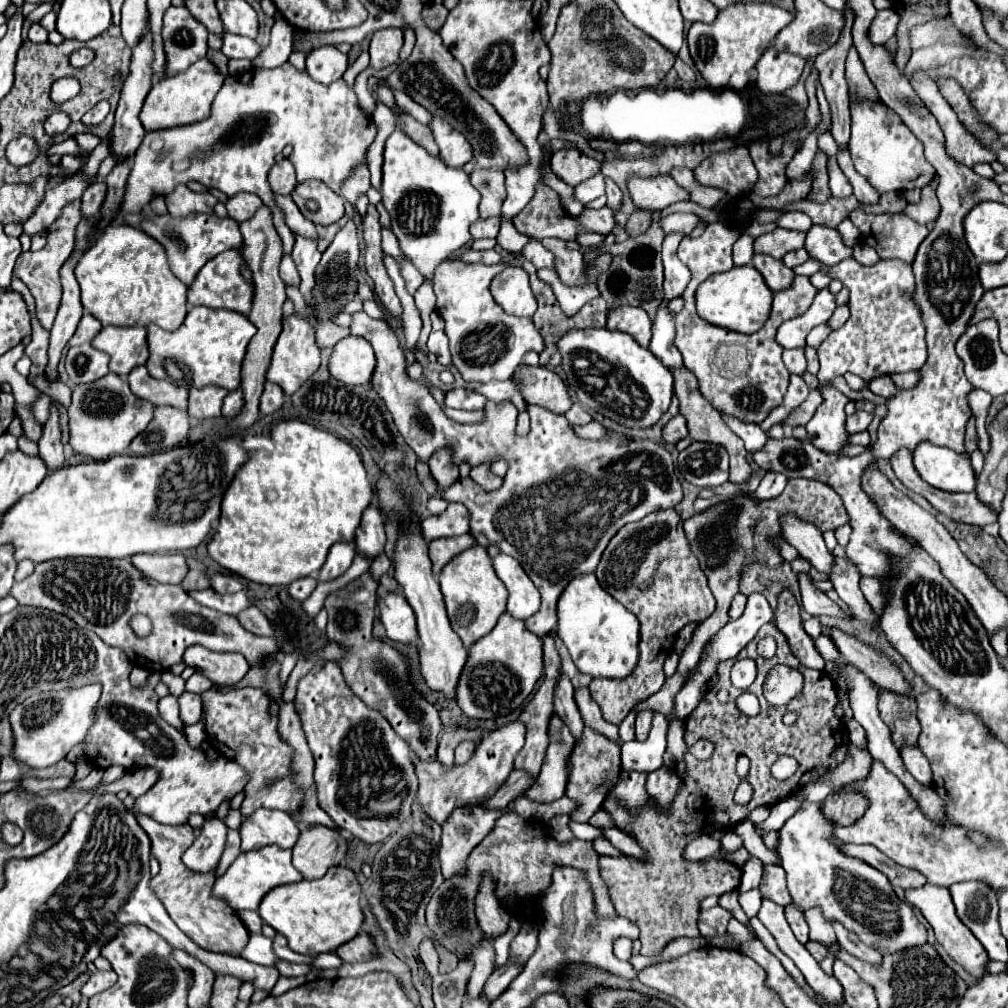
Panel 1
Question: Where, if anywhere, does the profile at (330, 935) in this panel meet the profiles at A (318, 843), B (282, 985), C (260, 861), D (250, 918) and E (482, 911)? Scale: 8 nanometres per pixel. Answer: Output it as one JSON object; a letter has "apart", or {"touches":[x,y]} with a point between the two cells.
{"A":{"touches":[323,875]},"B":"apart","C":{"touches":[277,887]},"D":{"touches":[260,916]},"E":"apart"}

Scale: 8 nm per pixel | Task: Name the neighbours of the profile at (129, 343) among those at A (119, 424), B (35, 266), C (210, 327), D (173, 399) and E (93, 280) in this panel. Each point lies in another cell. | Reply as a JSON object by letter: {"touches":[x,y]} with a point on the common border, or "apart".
{"A":{"touches":[118,374]},"B":"apart","C":{"touches":[147,346]},"D":{"touches":[133,368]},"E":{"touches":[125,325]}}

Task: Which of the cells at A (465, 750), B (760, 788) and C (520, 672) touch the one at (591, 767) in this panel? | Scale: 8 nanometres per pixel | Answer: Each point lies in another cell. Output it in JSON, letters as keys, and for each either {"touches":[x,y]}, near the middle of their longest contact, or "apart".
{"A":"apart","B":{"touches":[607,813]},"C":"apart"}

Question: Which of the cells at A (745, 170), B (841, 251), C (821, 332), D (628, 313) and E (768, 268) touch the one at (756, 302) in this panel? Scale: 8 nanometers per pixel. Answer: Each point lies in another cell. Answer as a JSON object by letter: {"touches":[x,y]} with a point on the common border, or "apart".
{"A":"apart","B":"apart","C":"apart","D":"apart","E":{"touches":[762,277]}}

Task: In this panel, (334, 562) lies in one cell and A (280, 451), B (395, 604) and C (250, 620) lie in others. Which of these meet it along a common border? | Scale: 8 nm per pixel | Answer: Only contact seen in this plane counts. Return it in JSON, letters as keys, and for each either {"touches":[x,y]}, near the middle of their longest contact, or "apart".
{"A":{"touches":[328,552]},"B":"apart","C":"apart"}

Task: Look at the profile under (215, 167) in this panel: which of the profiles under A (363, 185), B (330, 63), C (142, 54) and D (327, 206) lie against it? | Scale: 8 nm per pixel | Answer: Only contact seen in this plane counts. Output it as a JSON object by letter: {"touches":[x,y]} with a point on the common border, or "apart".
{"A":{"touches":[349,174]},"B":{"touches":[320,82]},"C":{"touches":[138,146]},"D":{"touches":[322,181]}}

